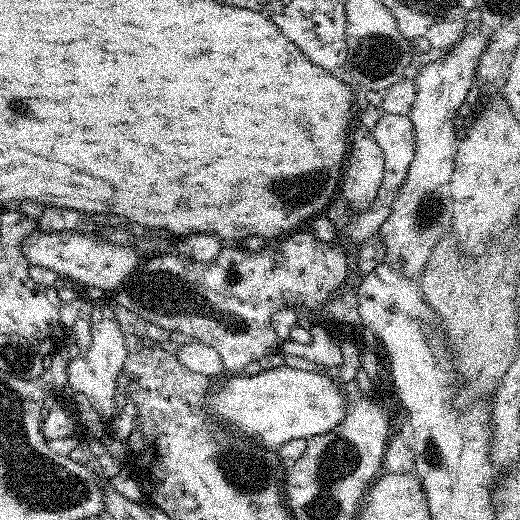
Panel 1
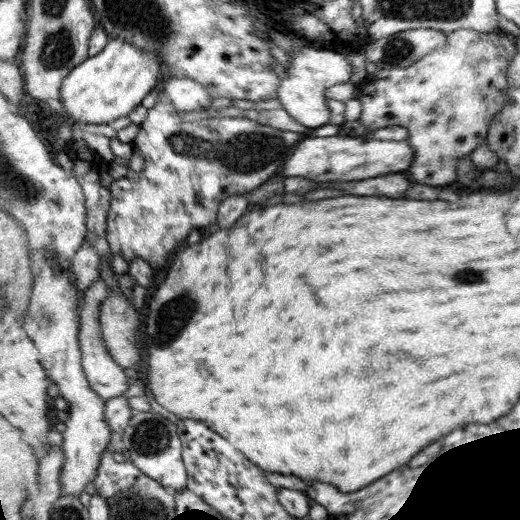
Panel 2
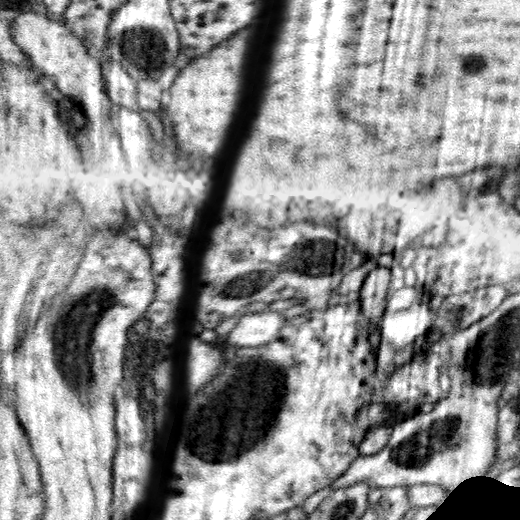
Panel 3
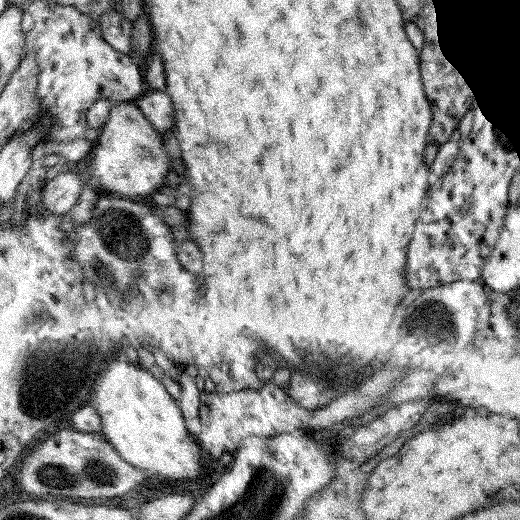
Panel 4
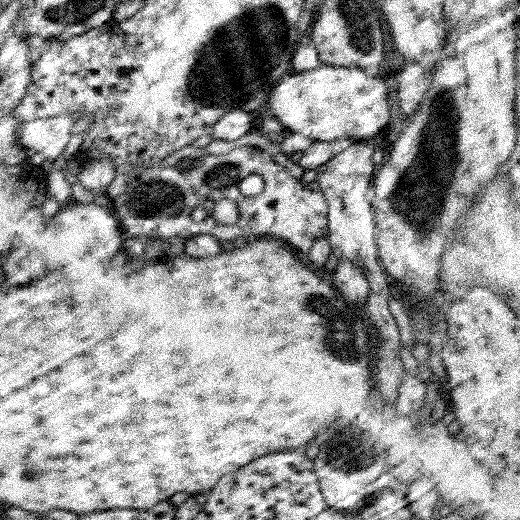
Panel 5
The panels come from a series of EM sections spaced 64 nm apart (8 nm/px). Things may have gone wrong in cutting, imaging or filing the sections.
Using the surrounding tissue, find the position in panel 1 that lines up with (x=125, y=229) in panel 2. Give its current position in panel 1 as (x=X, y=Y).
(x=325, y=269)

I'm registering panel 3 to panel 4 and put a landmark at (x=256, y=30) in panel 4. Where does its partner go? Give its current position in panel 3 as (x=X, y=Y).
(x=466, y=47)

